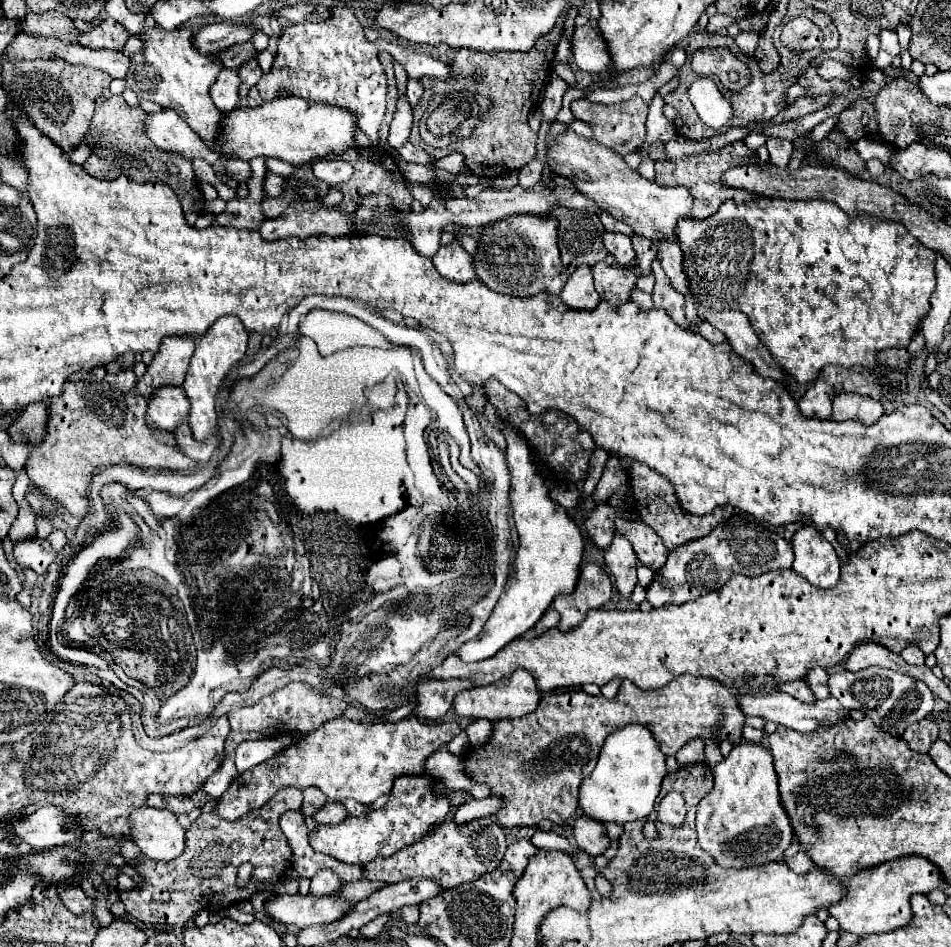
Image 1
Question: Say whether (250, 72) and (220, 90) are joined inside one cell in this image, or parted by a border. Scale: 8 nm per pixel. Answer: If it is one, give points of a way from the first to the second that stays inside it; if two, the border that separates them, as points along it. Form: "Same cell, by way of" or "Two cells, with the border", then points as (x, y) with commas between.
Two cells, with the border (238, 71), (241, 80), (239, 95), (242, 103)

